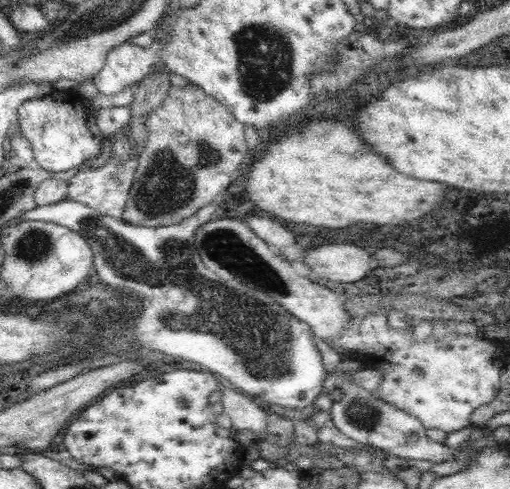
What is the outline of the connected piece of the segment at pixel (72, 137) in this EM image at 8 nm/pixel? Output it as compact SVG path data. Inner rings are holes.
M76 88L53 90L42 97L32 97L17 109L16 130L29 142L36 167L49 173L60 173L78 168L97 153L97 141L87 126L87 107Z

